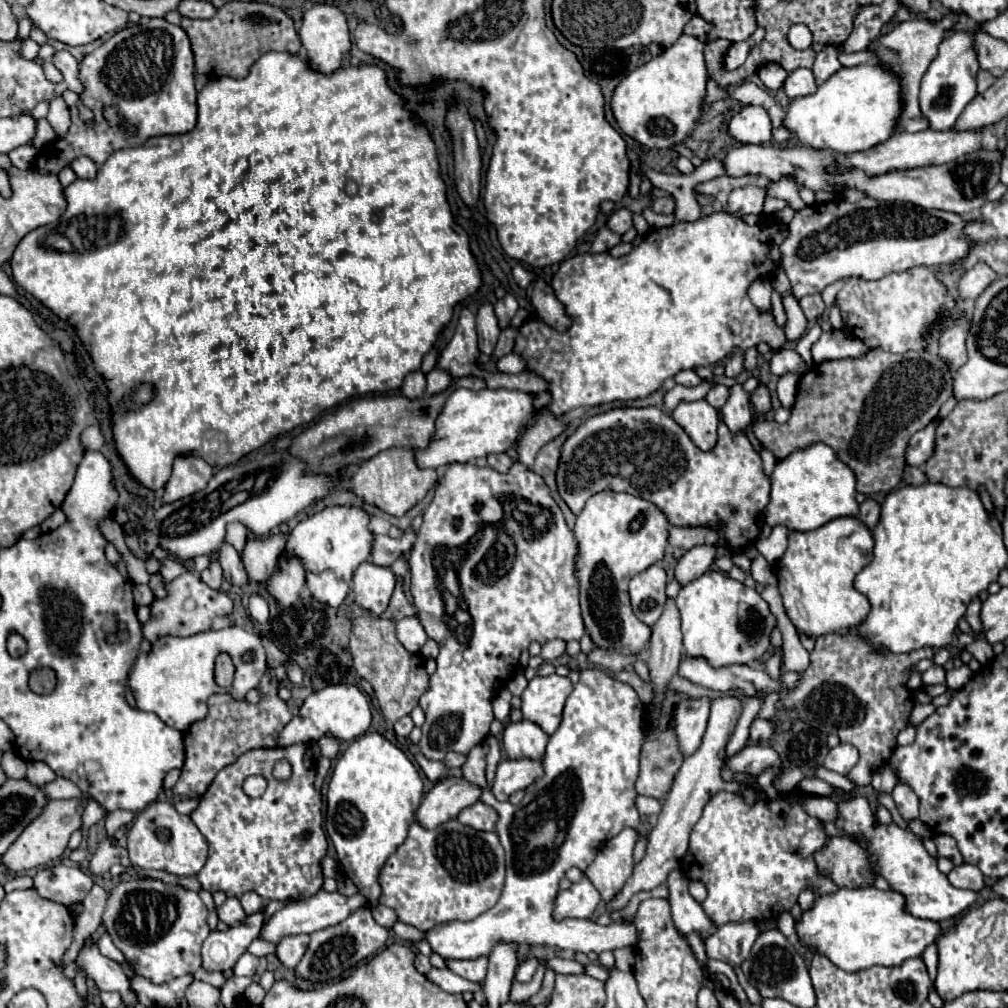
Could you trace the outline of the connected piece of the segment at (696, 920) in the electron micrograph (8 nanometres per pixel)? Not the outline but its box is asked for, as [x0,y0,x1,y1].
[668,871,718,941]

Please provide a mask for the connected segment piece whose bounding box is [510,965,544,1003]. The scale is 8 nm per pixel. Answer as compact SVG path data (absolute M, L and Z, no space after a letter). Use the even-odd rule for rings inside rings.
M540 965L536 969L536 975L532 977L530 983L512 983L512 991L510 991L510 1001L512 1003L520 1003L532 995L536 995L542 987L542 979L544 979L544 965Z

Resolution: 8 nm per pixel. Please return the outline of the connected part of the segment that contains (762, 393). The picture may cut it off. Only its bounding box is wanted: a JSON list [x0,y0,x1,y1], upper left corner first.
[750,387,770,413]

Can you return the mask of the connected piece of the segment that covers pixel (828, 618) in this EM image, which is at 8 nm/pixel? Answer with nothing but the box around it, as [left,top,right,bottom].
[776,517,874,637]

